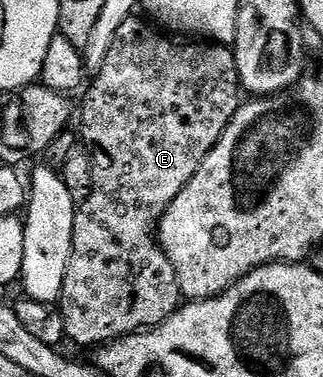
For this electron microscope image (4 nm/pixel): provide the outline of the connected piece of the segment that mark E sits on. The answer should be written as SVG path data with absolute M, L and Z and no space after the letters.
M128 20L117 28L117 36L113 36L113 44L105 56L105 60L98 66L95 83L86 91L87 99L83 102L83 111L78 111L77 126L79 122L78 137L87 145L91 153L91 162L95 167L91 170L91 195L78 203L75 211L75 223L73 224L73 244L69 264L63 280L63 293L61 295L61 321L63 333L68 339L72 338L79 346L91 346L98 348L124 338L127 334L137 334L144 330L160 326L170 314L175 313L181 305L181 291L179 281L175 275L173 264L168 260L163 247L159 245L156 234L159 219L167 211L167 206L176 196L179 190L189 184L189 180L197 172L197 168L203 162L203 158L215 147L215 141L225 132L232 116L239 111L241 105L241 87L239 85L239 73L235 63L235 55L223 44L200 44L195 40L176 40L166 33L160 32L154 25L146 26L143 22Z

